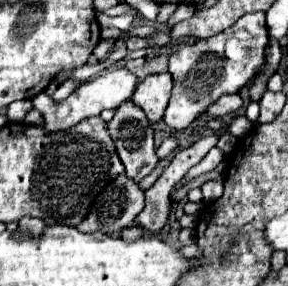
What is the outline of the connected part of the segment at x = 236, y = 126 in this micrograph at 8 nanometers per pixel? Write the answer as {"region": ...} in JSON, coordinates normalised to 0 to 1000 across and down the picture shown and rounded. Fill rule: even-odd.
{"region":[[[819,409],[819,416],[806,416],[806,430],[792,437],[792,458],[813,472],[813,479],[847,479],[861,458],[875,458],[875,430],[854,416],[854,409]]]}

